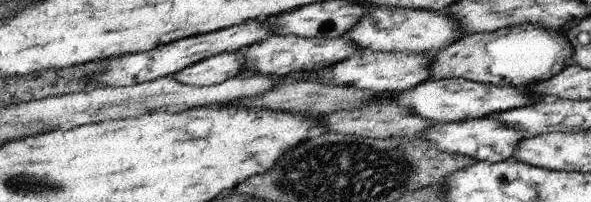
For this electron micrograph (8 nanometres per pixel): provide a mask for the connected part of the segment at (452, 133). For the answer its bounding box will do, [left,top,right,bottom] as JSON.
[420,118,527,163]

